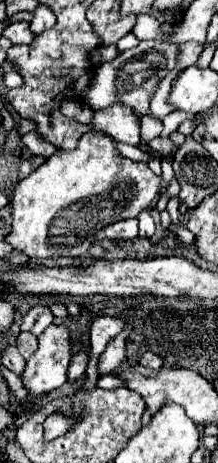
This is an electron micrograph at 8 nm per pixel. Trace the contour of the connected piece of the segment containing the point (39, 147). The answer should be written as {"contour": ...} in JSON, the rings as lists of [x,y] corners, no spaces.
{"contour":[[[29,132],[25,138],[21,138],[21,142],[23,142],[23,146],[27,146],[29,150],[31,150],[31,154],[41,154],[41,156],[51,156],[51,154],[55,154],[57,152],[57,148],[55,146],[49,146],[47,142],[41,142],[41,138],[37,138],[37,134],[35,132]]]}

